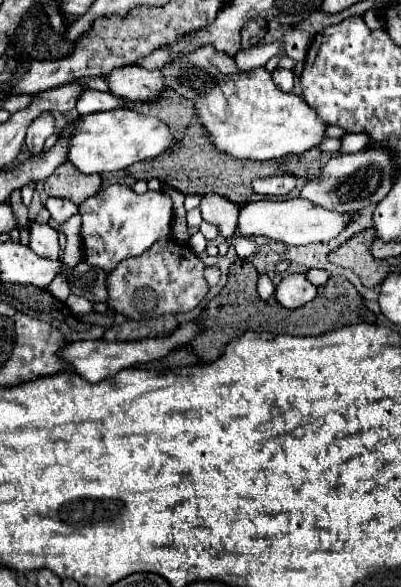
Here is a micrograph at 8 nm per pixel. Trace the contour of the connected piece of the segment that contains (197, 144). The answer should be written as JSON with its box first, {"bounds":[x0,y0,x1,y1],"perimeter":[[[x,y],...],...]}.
{"bounds":[121,95,321,203],"perimeter":[[[171,95],[171,97],[163,97],[157,103],[127,103],[121,101],[123,107],[135,109],[139,113],[145,115],[157,115],[161,121],[165,121],[173,133],[175,133],[175,147],[167,153],[163,153],[157,159],[149,159],[149,161],[139,161],[135,165],[131,165],[127,171],[129,175],[133,175],[135,179],[159,179],[165,185],[171,185],[173,189],[181,191],[181,193],[193,193],[193,195],[207,195],[207,193],[217,193],[225,199],[229,199],[231,203],[245,203],[251,195],[251,183],[255,177],[267,177],[267,175],[283,175],[289,173],[293,177],[305,177],[305,179],[313,179],[321,173],[321,161],[319,149],[307,151],[305,155],[291,155],[285,159],[273,159],[273,161],[265,161],[265,163],[257,163],[253,159],[233,159],[231,155],[225,155],[221,151],[217,151],[217,147],[213,147],[209,135],[205,135],[205,129],[201,127],[199,119],[197,119],[197,111],[193,107],[193,103],[189,103],[189,99],[181,99],[179,95]]]}

